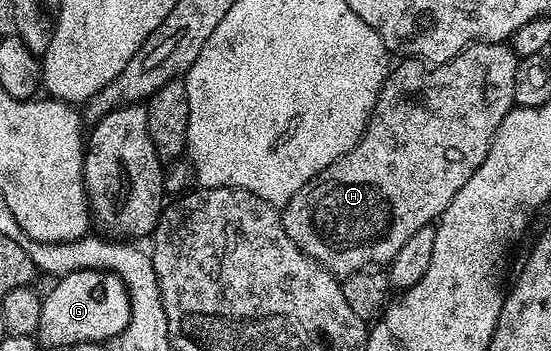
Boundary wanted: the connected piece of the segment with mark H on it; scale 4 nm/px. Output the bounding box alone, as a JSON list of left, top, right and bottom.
[281,41,520,279]

